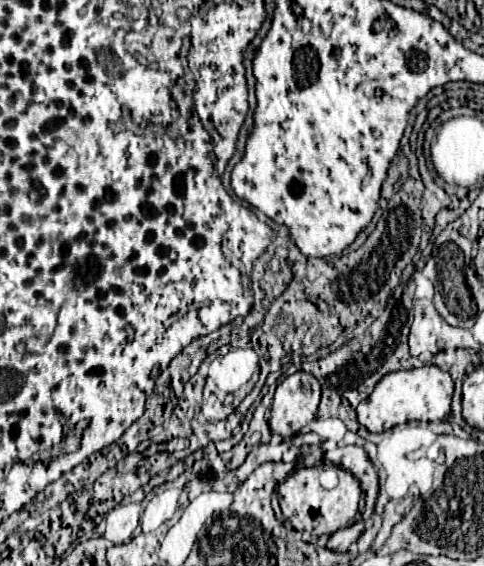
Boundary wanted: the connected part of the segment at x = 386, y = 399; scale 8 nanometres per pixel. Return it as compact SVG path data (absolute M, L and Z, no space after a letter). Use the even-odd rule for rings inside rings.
M426 365L420 369L410 371L396 371L388 373L372 391L372 395L358 405L358 421L362 427L366 427L370 433L382 433L396 425L408 423L408 421L442 421L450 413L454 393L454 381L448 371Z

